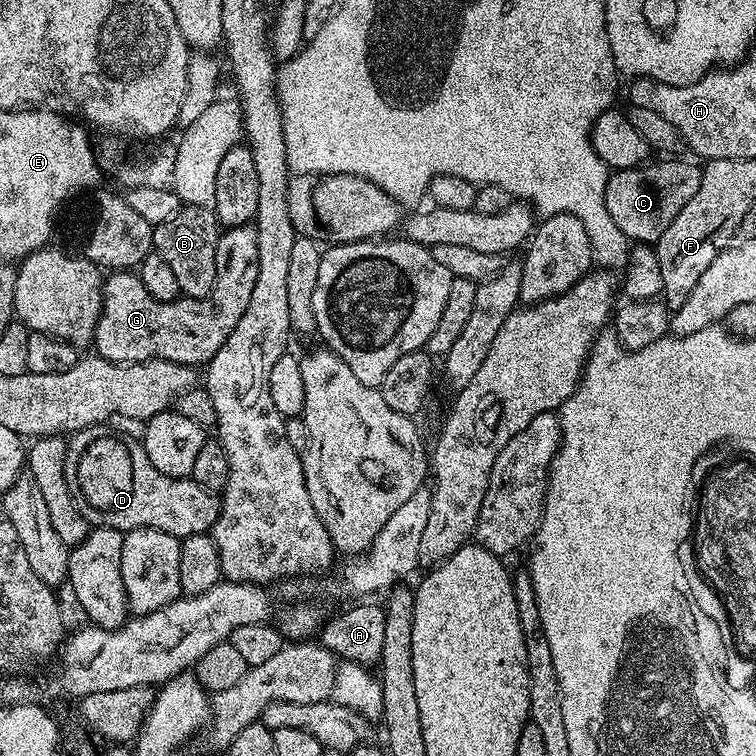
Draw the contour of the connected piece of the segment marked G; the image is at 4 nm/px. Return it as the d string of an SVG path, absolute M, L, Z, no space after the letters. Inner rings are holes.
M252 224L221 231L216 251L216 285L202 300L181 298L158 302L142 286L135 271L113 271L104 281L104 305L96 327L95 355L115 364L165 360L189 366L207 365L218 354L222 342L230 338L230 330L238 326L238 318L246 314L256 279L258 238Z

